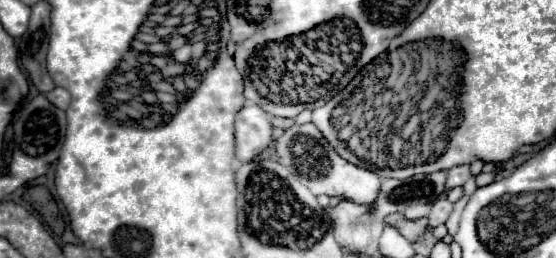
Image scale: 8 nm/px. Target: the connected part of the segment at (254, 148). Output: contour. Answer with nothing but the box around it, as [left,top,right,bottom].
[235,104,273,162]

